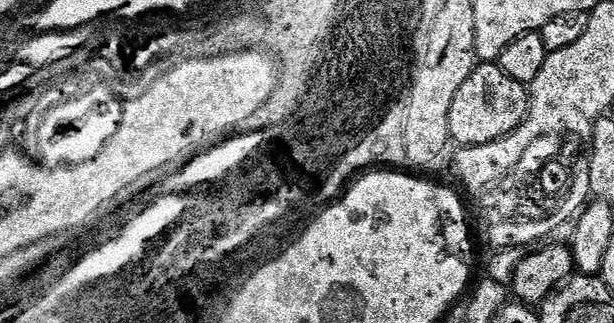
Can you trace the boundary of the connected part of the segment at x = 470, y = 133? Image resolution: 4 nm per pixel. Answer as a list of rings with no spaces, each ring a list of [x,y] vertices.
[[[481,62],[454,97],[449,113],[451,140],[467,147],[490,144],[514,132],[527,117],[529,109],[530,94],[525,84],[508,77],[495,62]]]

